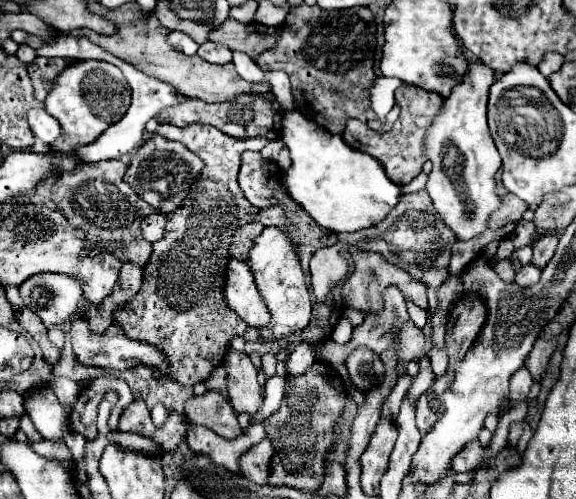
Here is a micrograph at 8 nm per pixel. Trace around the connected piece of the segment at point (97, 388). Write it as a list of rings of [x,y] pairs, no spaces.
[[[99,376],[97,380],[93,380],[87,390],[83,390],[71,410],[69,416],[69,426],[73,432],[85,436],[87,440],[95,440],[97,436],[97,428],[95,428],[95,418],[97,418],[97,404],[103,396],[103,392],[107,390],[117,390],[119,392],[119,402],[115,406],[117,412],[125,410],[127,404],[133,400],[133,394],[129,390],[129,386],[121,380],[121,378],[113,378],[113,376]]]

